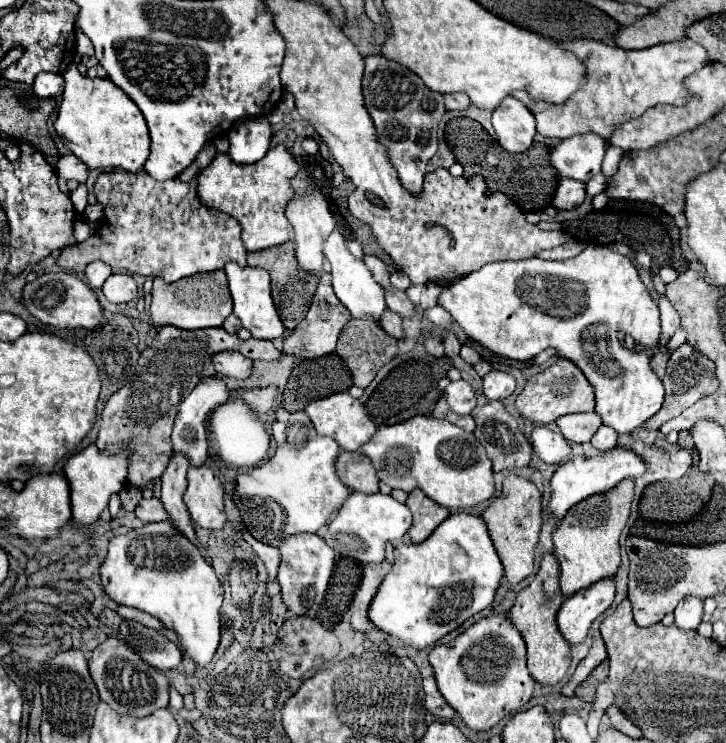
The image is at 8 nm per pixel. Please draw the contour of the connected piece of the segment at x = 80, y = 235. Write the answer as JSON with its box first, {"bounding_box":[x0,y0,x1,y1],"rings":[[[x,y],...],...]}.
{"bounding_box":[73,220,93,242],"rings":[[[77,220],[77,222],[75,222],[73,236],[75,236],[75,240],[77,240],[77,242],[87,240],[91,234],[93,234],[93,230],[91,230],[91,226],[89,226],[85,220]]]}

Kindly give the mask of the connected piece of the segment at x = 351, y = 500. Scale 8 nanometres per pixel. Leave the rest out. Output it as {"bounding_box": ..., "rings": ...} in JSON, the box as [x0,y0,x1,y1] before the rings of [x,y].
{"bounding_box":[325,492,411,562],"rings":[[[353,492],[347,498],[347,504],[337,512],[335,520],[329,524],[329,532],[325,534],[327,544],[343,556],[349,556],[359,562],[381,562],[385,554],[385,544],[395,542],[407,534],[411,526],[411,510],[397,502],[389,494],[363,494]]]}

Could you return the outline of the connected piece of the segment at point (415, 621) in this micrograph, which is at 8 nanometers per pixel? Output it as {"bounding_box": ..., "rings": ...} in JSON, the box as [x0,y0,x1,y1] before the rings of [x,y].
{"bounding_box":[369,514,503,648],"rings":[[[451,514],[421,544],[397,544],[391,572],[369,606],[369,620],[411,648],[433,646],[467,618],[485,610],[503,578],[501,560],[479,516]]]}

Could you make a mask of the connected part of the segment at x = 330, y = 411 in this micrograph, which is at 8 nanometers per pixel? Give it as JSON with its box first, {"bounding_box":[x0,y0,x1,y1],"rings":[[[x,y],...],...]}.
{"bounding_box":[307,392,377,450],"rings":[[[337,392],[337,394],[331,394],[327,398],[311,402],[307,406],[307,414],[309,414],[315,430],[323,436],[329,436],[329,438],[337,440],[343,450],[359,450],[377,432],[377,426],[373,424],[373,420],[365,412],[363,404],[357,398],[353,398],[349,392]]]}

